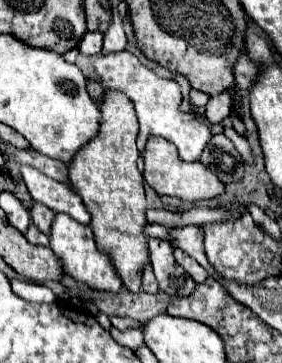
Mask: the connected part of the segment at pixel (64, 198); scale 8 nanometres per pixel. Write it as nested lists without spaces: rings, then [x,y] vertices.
[[[21,166],[21,176],[29,188],[29,194],[35,202],[45,204],[53,212],[65,212],[79,224],[89,224],[91,216],[79,196],[67,186],[57,180],[49,180],[49,176],[41,174],[31,166]]]

